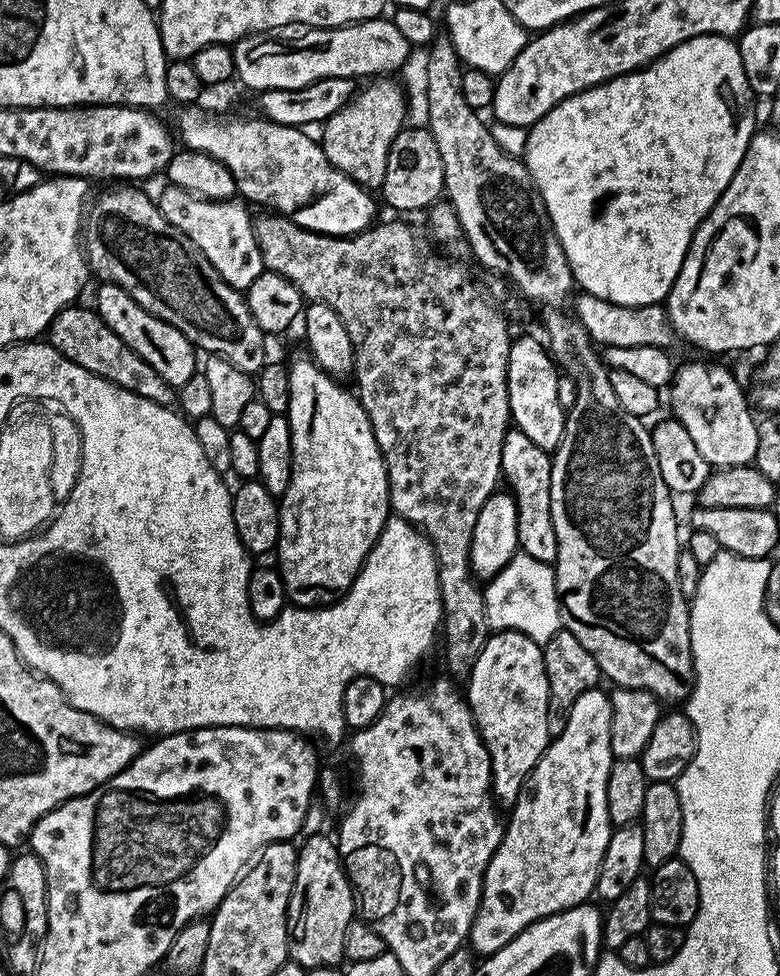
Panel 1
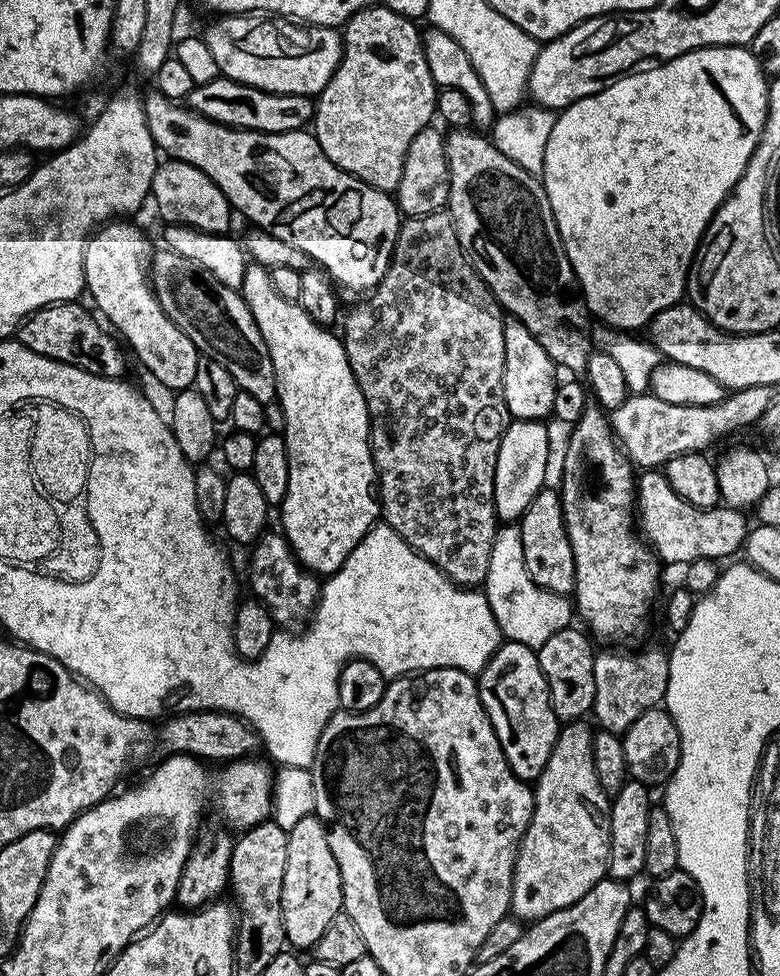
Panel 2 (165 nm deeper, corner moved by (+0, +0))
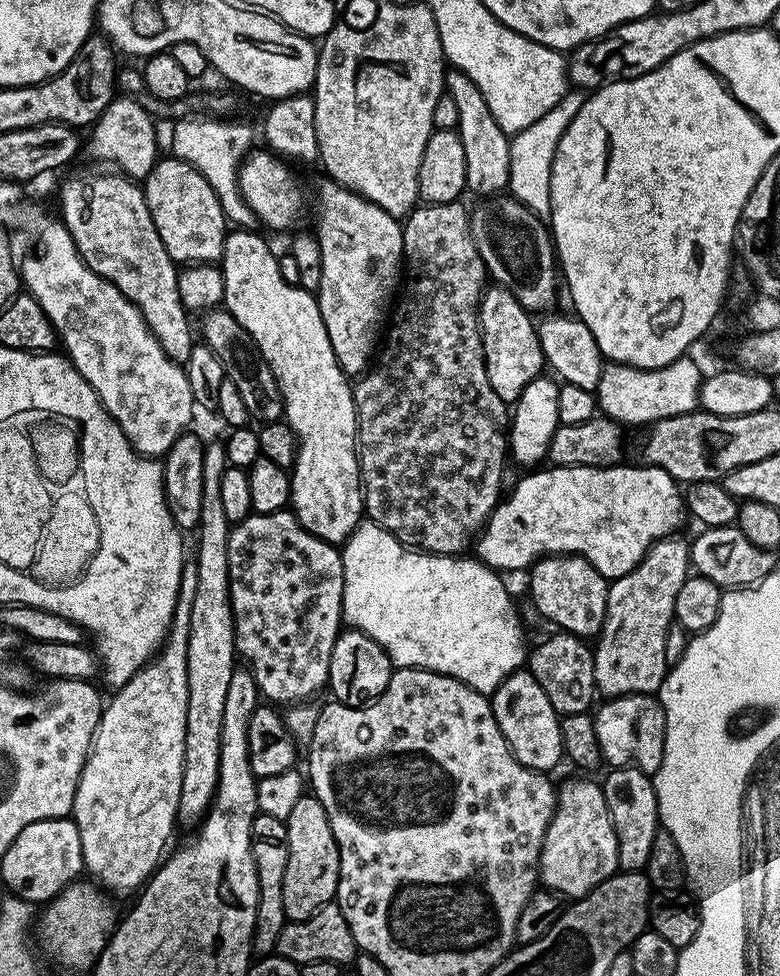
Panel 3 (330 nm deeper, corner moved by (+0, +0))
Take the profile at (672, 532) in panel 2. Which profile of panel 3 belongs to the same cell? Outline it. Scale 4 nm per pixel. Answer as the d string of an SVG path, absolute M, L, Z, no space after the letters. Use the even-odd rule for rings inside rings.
M544 466L529 471L532 472L529 476L521 475L517 488L505 495L488 515L488 523L474 541L475 559L497 573L505 574L523 573L531 569L542 556L581 556L609 582L630 574L630 570L642 562L653 544L681 531L680 523L686 520L686 505L681 485L666 469L651 466L624 467Z

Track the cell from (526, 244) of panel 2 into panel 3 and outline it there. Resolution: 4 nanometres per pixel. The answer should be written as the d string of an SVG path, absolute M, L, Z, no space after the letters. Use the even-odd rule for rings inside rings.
M500 196L477 204L480 205L478 205L476 209L473 207L470 212L470 215L472 217L472 237L474 238L474 242L478 246L478 254L480 255L482 262L484 263L485 273L487 273L487 275L491 277L491 279L493 276L493 278L496 279L493 281L495 281L495 283L499 285L499 287L510 290L510 294L514 294L514 298L518 298L518 302L523 308L528 309L529 313L537 314L536 312L540 311L540 313L543 313L545 310L548 310L543 310L543 308L548 308L551 306L551 304L555 305L558 300L558 257L556 254L556 249L552 242L552 237L550 235L549 225L545 223L545 221L541 219L541 217L535 216L535 214L533 214L525 204L518 202L511 196Z

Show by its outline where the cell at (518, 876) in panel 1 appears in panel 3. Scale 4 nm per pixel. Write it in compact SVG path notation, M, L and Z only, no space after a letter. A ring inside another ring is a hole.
M592 778L568 780L556 793L556 812L544 835L538 880L561 897L588 895L596 885L618 872L618 842L606 806L603 787Z

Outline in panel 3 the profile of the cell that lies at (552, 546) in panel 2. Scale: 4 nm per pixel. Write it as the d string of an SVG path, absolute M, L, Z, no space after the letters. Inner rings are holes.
M542 556L532 565L528 576L531 607L562 632L581 638L599 636L604 625L609 581L581 556ZM529 575L529 576L528 576ZM589 636L589 637L588 637Z

